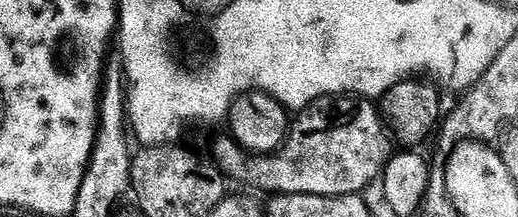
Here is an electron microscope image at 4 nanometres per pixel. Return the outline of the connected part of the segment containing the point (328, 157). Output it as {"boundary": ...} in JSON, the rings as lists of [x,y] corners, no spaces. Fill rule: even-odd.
{"boundary":[[[362,99],[357,103],[354,115],[342,126],[306,131],[312,123],[311,117],[306,114],[297,116],[287,130],[285,142],[278,151],[268,155],[250,157],[233,136],[224,135],[214,145],[213,162],[227,178],[248,183],[254,189],[270,192],[270,195],[336,197],[361,194],[374,178],[381,176],[392,153],[392,139],[381,110],[371,100]]]}

